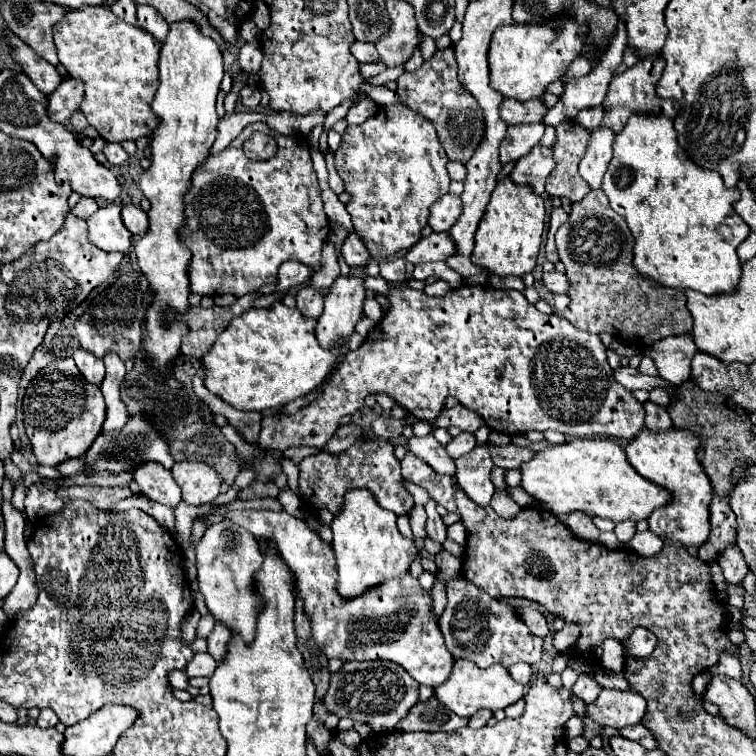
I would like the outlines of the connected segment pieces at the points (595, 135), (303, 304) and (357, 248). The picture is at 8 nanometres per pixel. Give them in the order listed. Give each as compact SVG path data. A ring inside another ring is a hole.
M605 126L589 130L589 146L579 164L579 174L589 182L591 188L599 188L603 182L603 174L607 172L607 164L613 154L611 144L613 144L613 130Z
M307 286L305 290L301 290L297 294L297 308L311 318L319 318L321 310L323 310L323 294L319 288Z
M351 232L351 234L345 238L345 242L343 242L343 246L341 246L341 252L343 252L345 262L347 262L349 266L365 266L367 260L369 260L369 252L367 252L365 244L361 242L361 238L357 236L357 232Z

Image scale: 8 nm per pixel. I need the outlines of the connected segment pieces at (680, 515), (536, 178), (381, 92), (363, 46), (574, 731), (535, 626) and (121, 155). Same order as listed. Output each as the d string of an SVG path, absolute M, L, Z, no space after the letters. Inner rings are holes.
M671 426L665 432L655 432L643 428L637 438L629 440L625 446L627 460L631 466L647 480L655 484L667 486L673 498L667 506L657 508L649 516L649 530L661 538L681 542L685 546L701 546L709 534L709 502L713 496L713 488L709 486L709 478L703 472L697 450L701 446L701 438L691 430L681 430Z
M535 146L525 158L517 160L517 166L511 174L513 182L517 184L529 184L537 194L545 192L545 180L551 174L555 162L553 162L553 150L547 146Z
M364 82L360 86L360 91L365 91L378 106L385 106L400 102L397 91L390 90L385 86L371 87L369 83Z
M353 42L351 50L353 50L353 56L361 64L375 64L375 62L379 62L379 54L377 54L375 44L369 44L369 42Z
M573 716L567 724L565 724L565 734L567 738L575 738L583 732L583 720L579 716Z
M517 608L517 614L521 616L521 620L529 626L529 630L535 634L535 636L541 636L545 638L547 632L549 632L549 624L545 620L545 616L535 610L535 608Z
M111 142L111 144L107 144L105 146L105 156L107 156L107 160L109 160L109 164L111 166L121 166L123 162L127 162L127 152L121 148L121 144L117 144L117 142Z

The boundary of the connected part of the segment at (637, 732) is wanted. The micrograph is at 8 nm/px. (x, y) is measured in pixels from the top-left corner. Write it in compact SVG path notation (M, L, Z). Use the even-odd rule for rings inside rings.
M643 724L641 726L627 726L625 730L619 730L621 736L629 738L629 740L635 740L639 742L641 746L645 746L647 750L655 750L657 748L657 738L653 736L653 732L649 728L645 728Z

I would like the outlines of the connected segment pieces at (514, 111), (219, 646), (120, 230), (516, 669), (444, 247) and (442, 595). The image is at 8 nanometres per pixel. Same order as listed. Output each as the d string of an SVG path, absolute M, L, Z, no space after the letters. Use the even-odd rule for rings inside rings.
M533 98L529 102L503 100L501 104L501 118L505 120L507 126L541 122L547 112L549 112L549 106L543 102L543 98Z
M215 620L215 628L213 628L213 632L209 634L207 642L209 642L209 654L211 654L217 662L223 658L223 654L225 654L225 644L227 644L229 638L231 638L229 628L227 628L225 624L221 624L221 622Z
M117 204L103 206L87 220L89 238L95 246L107 252L127 252L133 244L133 234L125 228L121 218L121 208Z
M513 664L513 666L509 666L507 670L509 670L509 674L513 676L513 680L517 680L517 682L523 684L523 686L531 684L531 680L533 680L533 676L535 676L535 672L533 672L533 668L531 668L529 664Z
M433 232L431 236L421 238L405 256L411 264L431 262L431 260L445 260L457 254L457 246L447 232Z
M435 580L431 594L433 594L433 610L435 610L435 614L437 614L437 616L441 616L441 612L443 612L443 610L445 610L445 606L447 606L445 582L443 582L443 580Z

